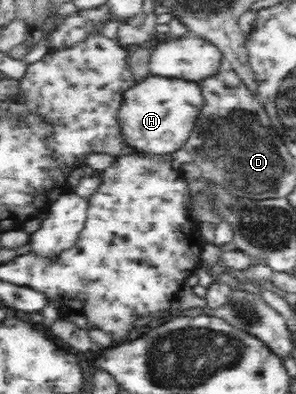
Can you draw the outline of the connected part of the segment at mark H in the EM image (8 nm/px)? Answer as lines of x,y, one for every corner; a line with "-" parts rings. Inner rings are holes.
148,75
124,90
117,110
117,123
130,148
142,154
172,154
183,148
202,105
202,92
195,82

